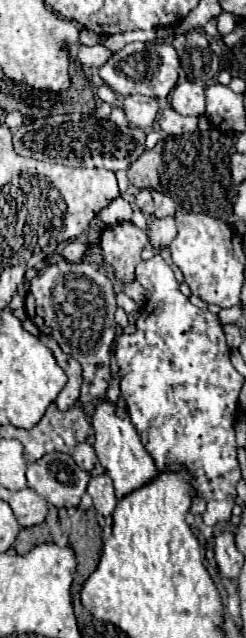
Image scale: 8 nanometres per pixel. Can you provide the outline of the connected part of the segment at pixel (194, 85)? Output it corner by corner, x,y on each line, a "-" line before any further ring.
181,82
173,90
173,110
183,116
205,114
205,84
203,82

